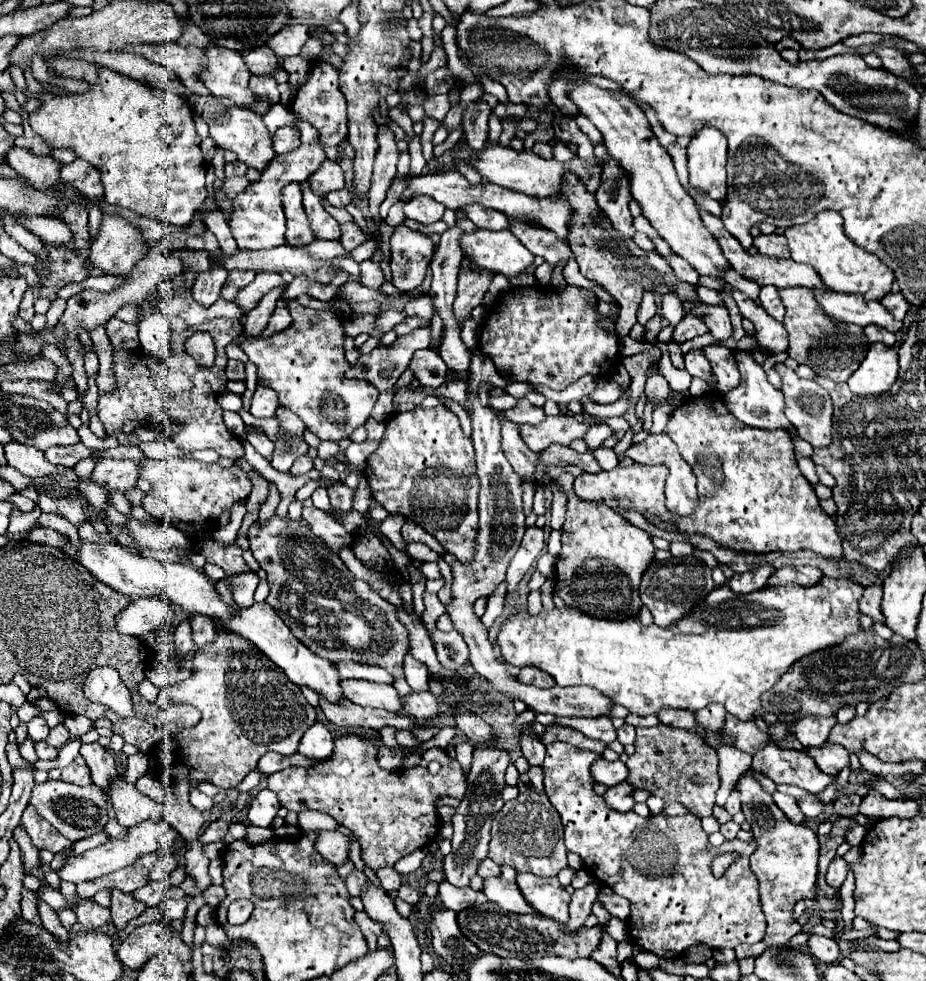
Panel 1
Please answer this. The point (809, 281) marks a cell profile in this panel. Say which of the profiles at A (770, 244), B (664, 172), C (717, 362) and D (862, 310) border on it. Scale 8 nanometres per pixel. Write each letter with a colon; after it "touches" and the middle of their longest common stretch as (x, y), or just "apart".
A: touches (773, 258)
B: touches (716, 239)
C: apart
D: touches (820, 290)

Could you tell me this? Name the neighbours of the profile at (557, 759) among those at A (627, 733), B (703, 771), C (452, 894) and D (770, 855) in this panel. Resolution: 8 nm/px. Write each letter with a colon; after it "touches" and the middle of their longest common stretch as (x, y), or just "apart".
A: apart
B: touches (694, 815)
C: apart
D: touches (758, 888)

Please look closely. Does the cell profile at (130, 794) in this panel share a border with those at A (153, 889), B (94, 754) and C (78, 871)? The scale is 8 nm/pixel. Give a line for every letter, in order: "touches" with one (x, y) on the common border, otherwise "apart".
A: apart
B: touches (111, 783)
C: touches (145, 820)

